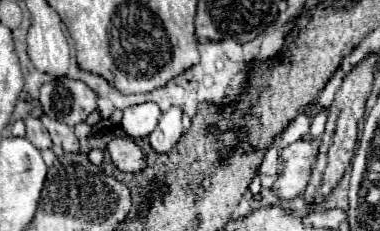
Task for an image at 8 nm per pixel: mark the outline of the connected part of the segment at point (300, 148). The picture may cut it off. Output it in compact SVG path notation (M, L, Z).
M299 139L279 149L279 159L283 163L283 169L275 179L275 183L271 185L271 189L281 201L291 201L305 191L315 163L315 155L317 147L313 145L313 141L307 139Z

